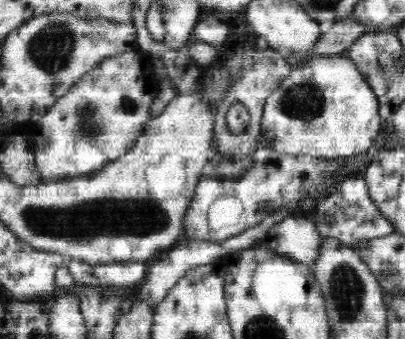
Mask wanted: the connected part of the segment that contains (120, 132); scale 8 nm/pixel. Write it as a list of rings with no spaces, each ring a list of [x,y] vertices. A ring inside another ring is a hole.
[[[137,48],[106,58],[85,73],[38,121],[34,157],[42,181],[89,176],[123,156],[152,118],[151,103],[159,95],[158,83],[150,55]]]

